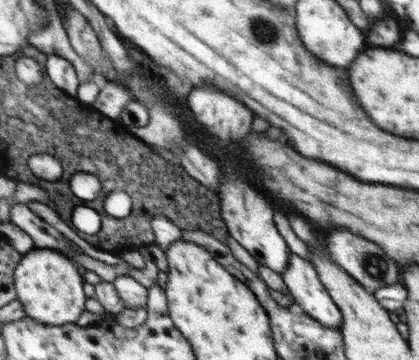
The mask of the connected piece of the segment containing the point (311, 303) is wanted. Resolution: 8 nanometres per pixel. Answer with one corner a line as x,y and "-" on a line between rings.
292,253
289,256
289,263
286,270
281,273
285,285
289,288
289,291
294,297
295,303
301,306
301,309
310,315
313,319
316,319
319,323
322,323
325,327
337,327
341,328
342,325
342,313
338,308
338,305
331,299
329,292
325,289
323,283
319,279
315,266
312,262
303,259
300,255

